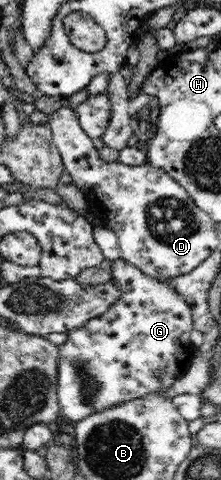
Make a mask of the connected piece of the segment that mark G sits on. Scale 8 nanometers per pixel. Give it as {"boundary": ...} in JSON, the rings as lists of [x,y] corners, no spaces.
{"boundary":[[[121,258],[112,260],[111,277],[120,289],[120,296],[111,309],[101,317],[89,319],[81,329],[69,331],[67,341],[59,346],[59,389],[56,394],[61,413],[76,422],[133,399],[157,396],[158,392],[181,381],[195,357],[196,347],[191,342],[194,331],[192,307],[173,286],[165,280],[147,276],[137,266]]]}

